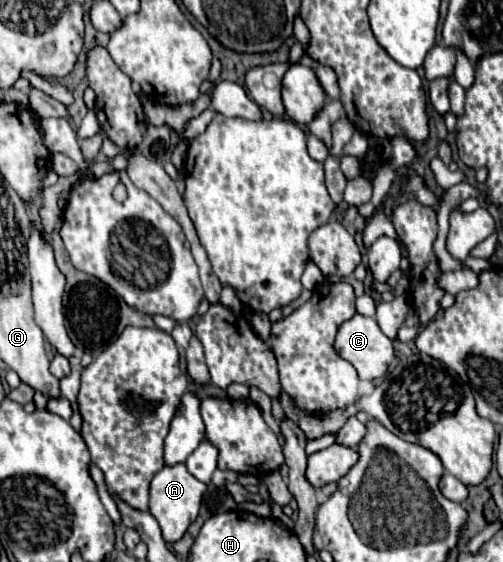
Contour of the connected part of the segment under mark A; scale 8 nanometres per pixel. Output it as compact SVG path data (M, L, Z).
M177 464L177 466L165 466L151 482L151 500L149 500L149 512L153 514L153 518L159 522L161 532L163 532L163 540L167 544L173 544L177 540L183 538L183 534L187 532L189 524L195 522L197 514L199 514L199 504L201 504L201 496L205 492L205 484L195 480L195 476L191 476L185 468L185 464Z

